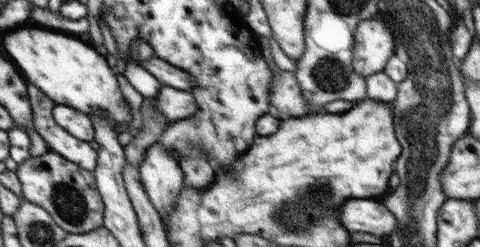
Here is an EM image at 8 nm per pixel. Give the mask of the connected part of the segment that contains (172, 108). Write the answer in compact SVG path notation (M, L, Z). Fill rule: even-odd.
M163 86L154 105L168 120L179 121L191 117L198 110L195 96L190 91Z

